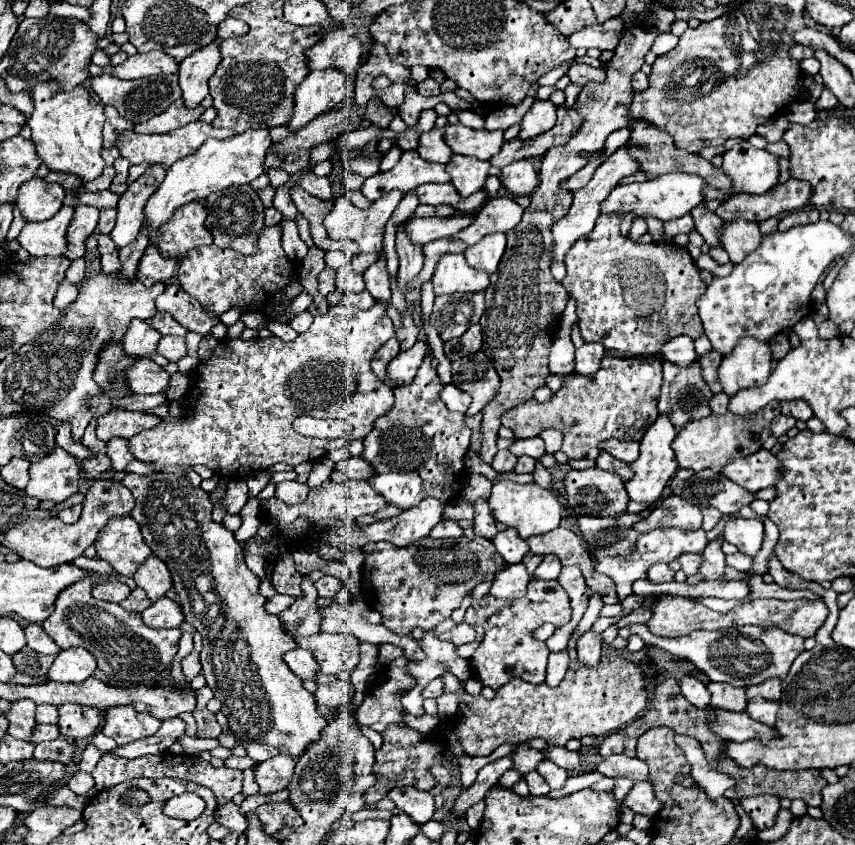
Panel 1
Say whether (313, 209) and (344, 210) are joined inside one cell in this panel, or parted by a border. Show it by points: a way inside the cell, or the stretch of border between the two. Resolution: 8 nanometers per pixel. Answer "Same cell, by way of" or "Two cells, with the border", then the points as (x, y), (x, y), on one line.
Two cells, with the border (335, 202), (334, 210), (329, 212), (325, 219), (329, 238), (336, 241), (352, 240), (357, 243), (362, 253)

